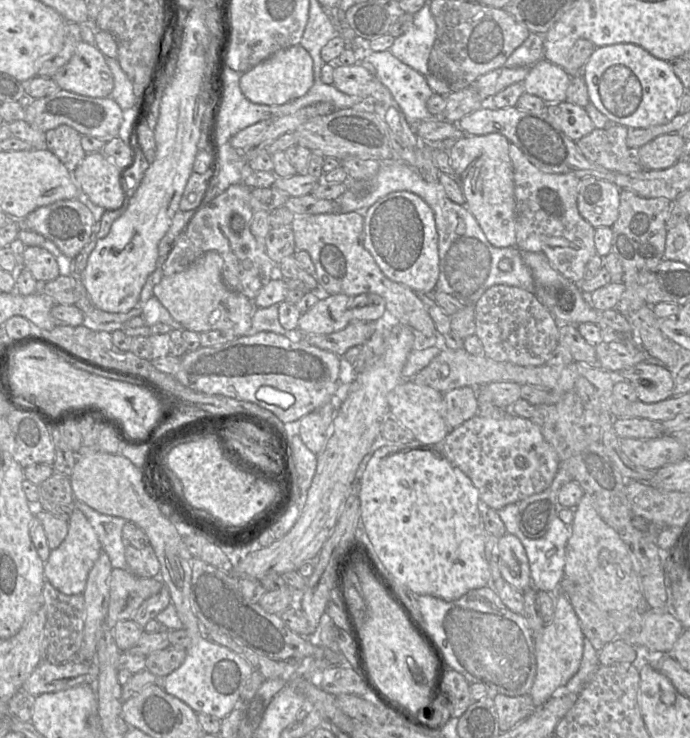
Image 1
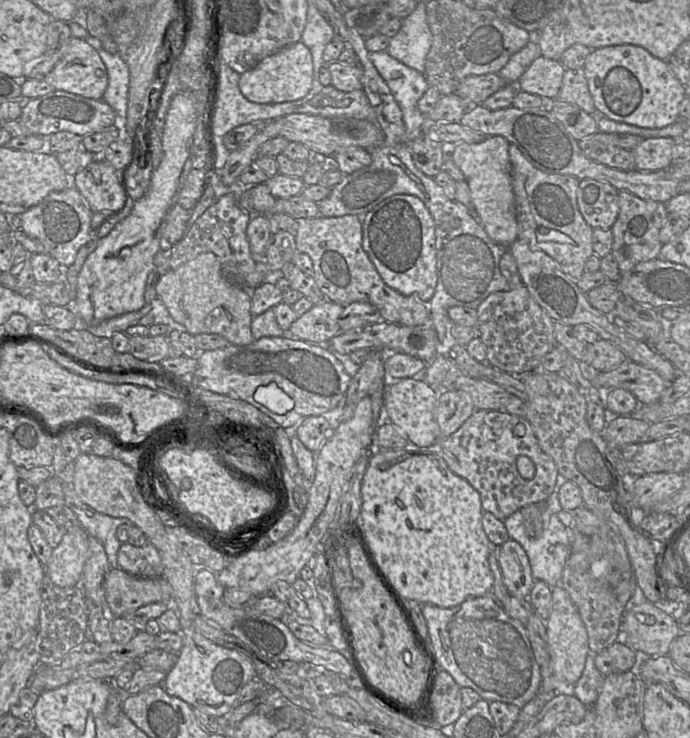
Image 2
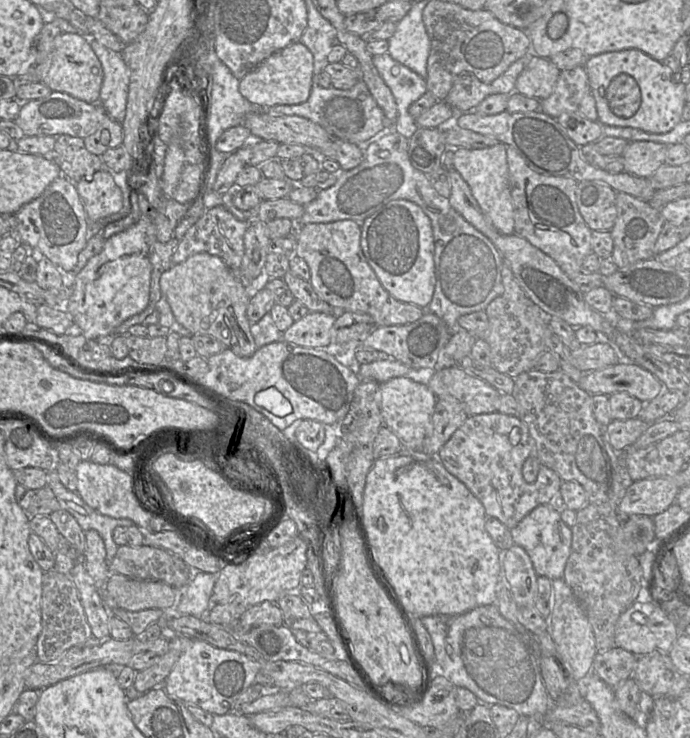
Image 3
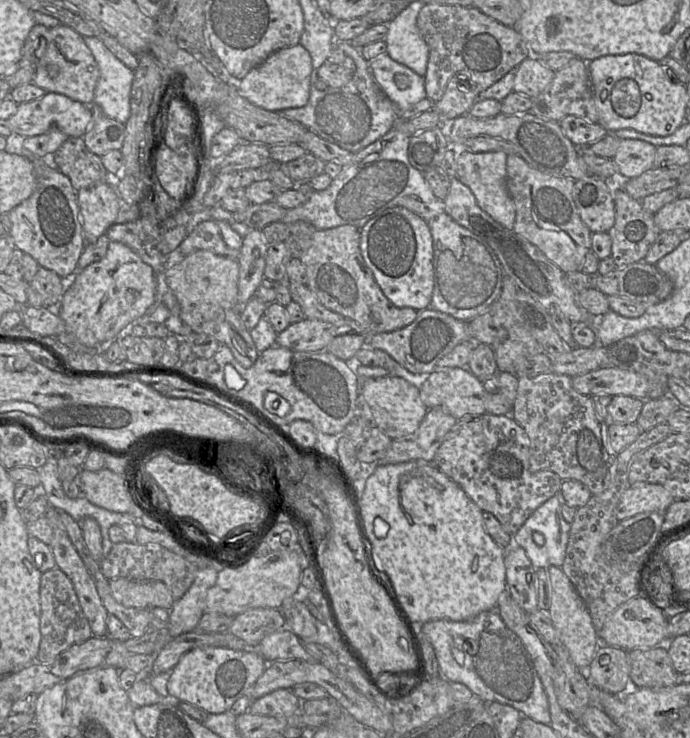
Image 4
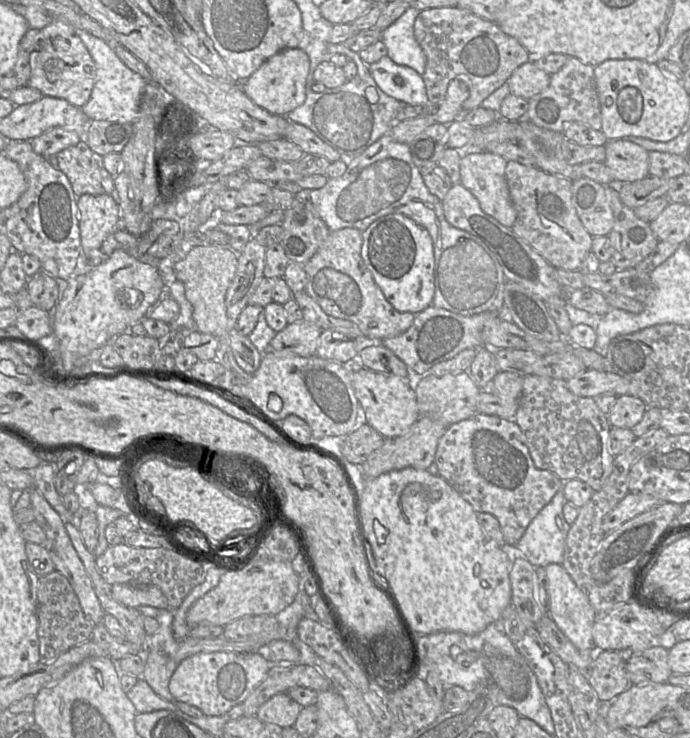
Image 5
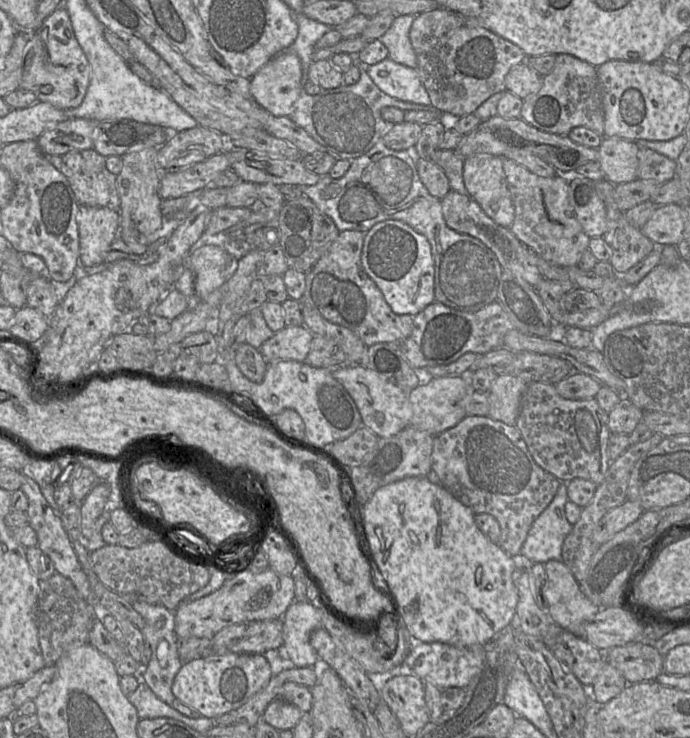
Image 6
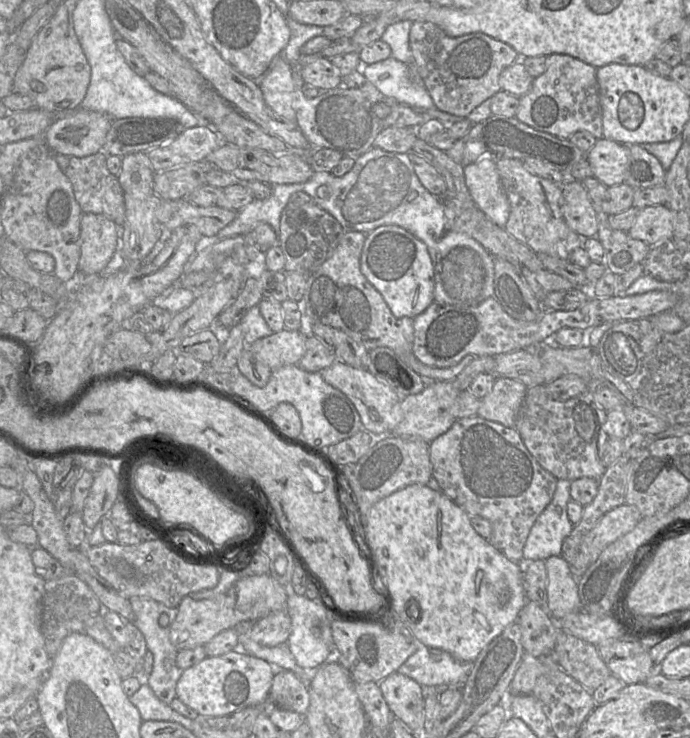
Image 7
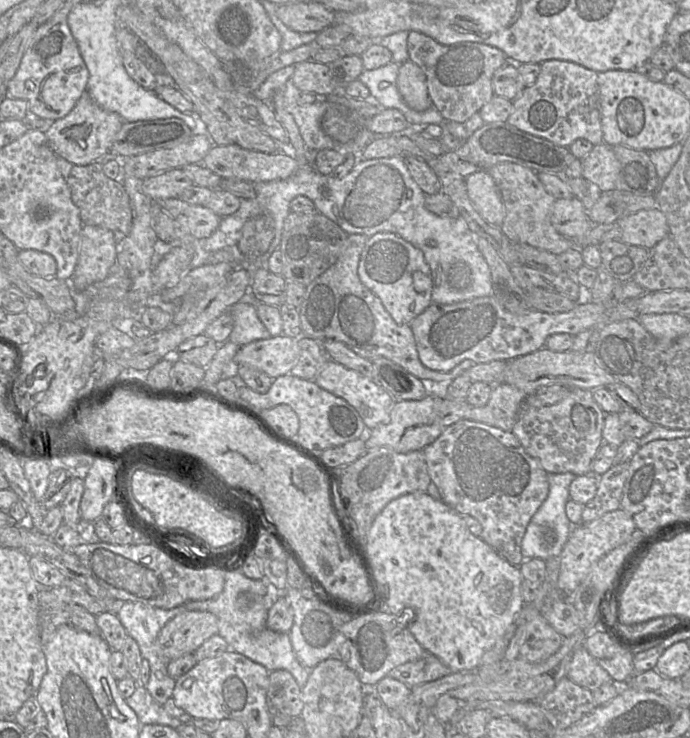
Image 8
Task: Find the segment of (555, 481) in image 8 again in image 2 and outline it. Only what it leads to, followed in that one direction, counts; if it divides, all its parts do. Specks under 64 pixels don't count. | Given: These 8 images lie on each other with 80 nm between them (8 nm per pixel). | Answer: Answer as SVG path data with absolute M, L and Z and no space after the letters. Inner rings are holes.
M543 506L541 515L543 532L538 538L529 537L524 528L521 509L517 510L504 520L505 528L511 539L517 541L525 550L531 566L532 576L535 580L547 583L551 588L560 584L562 572L570 554L574 532L570 527L565 526L558 518L558 513L553 513L547 506Z

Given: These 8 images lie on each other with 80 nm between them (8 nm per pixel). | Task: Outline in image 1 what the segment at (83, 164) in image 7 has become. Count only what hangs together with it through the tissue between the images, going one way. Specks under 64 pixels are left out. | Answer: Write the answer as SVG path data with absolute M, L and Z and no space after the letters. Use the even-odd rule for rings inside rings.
M62 124L45 132L46 146L73 173L86 156L81 145L81 134L71 126Z

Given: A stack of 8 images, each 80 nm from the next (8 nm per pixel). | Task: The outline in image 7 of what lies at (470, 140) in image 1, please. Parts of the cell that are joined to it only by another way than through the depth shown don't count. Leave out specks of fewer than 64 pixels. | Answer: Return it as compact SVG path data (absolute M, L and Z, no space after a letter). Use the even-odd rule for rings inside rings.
M490 157L464 167L464 178L477 207L497 226L504 228L510 214L510 204L502 187L496 160Z

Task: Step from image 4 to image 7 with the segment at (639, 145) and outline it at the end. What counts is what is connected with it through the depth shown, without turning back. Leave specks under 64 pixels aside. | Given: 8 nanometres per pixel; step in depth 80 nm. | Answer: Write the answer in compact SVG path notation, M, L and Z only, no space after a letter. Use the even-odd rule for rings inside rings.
M606 138L598 139L586 153L586 160L593 171L593 177L607 187L624 183L629 162L626 145Z

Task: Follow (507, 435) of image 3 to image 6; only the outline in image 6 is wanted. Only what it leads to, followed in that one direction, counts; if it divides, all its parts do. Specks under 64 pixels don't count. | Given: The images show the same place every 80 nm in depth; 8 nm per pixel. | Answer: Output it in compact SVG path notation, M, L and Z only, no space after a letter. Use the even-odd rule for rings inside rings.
M466 416L455 426L434 436L431 464L431 469L441 480L441 486L454 498L475 515L487 513L498 521L501 529L498 545L511 557L520 554L533 521L550 504L561 483L537 465L515 425L507 425L487 416Z

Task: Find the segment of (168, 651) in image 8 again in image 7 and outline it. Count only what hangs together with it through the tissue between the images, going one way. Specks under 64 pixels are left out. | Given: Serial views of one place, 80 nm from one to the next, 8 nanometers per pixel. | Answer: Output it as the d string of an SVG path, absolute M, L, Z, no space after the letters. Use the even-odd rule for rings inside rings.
M268 573L262 575L245 576L235 582L225 593L212 598L193 600L190 596L185 596L178 605L178 613L170 625L170 642L178 651L193 649L204 646L218 633L234 628L237 625L251 625L258 619L272 613L273 611L284 610L287 600L287 589L273 579Z

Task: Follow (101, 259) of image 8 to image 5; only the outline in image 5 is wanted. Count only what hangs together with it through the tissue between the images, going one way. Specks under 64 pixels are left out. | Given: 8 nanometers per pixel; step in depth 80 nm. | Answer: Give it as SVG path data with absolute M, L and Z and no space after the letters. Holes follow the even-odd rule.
M83 194L77 198L77 206L82 253L85 258L91 258L96 255L103 241L120 227L121 210L116 196L111 194Z

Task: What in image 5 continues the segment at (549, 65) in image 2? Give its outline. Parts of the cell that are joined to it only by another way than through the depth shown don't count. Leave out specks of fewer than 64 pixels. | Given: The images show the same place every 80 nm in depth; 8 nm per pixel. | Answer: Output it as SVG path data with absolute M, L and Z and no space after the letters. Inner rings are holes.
M529 61L515 69L507 83L512 94L530 100L547 88L550 78L551 75Z

